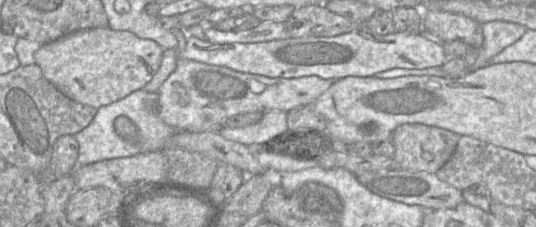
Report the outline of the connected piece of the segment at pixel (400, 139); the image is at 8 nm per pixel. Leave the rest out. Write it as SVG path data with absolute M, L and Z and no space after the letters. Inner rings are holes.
M406 123L393 131L394 160L400 170L436 172L451 158L460 135L420 123Z

